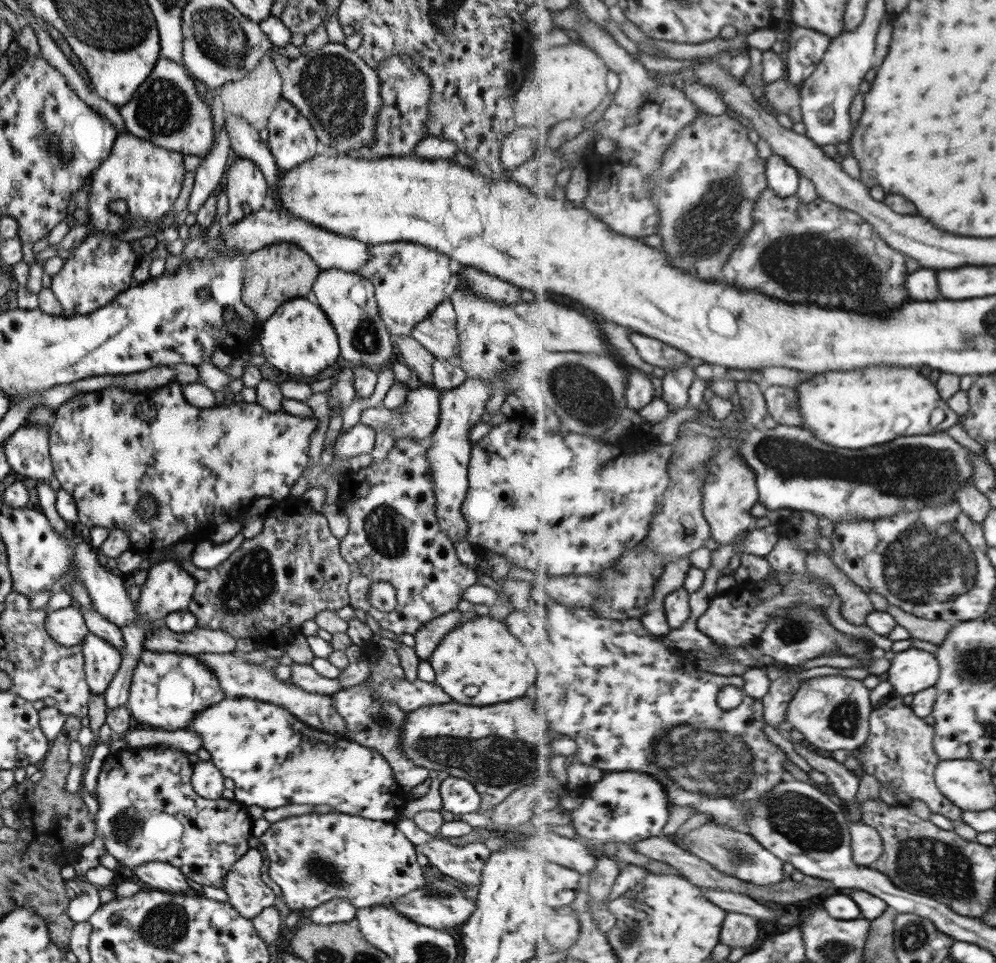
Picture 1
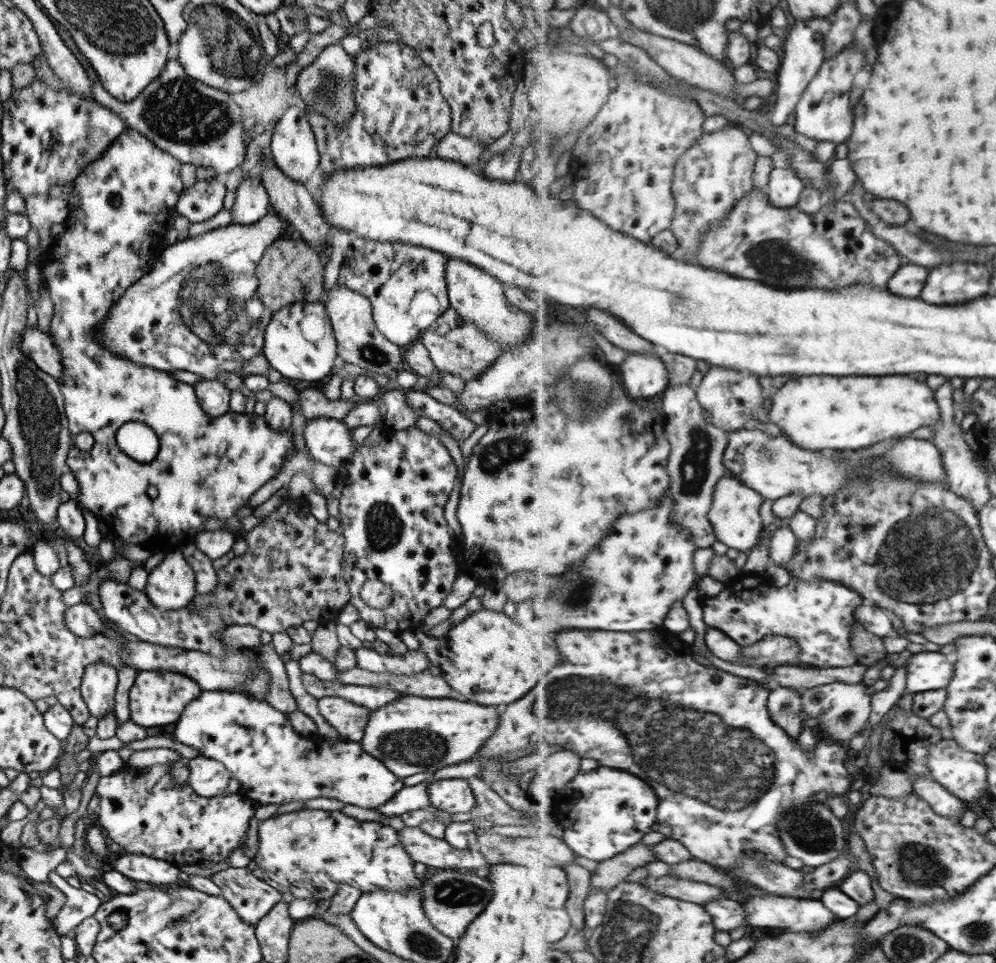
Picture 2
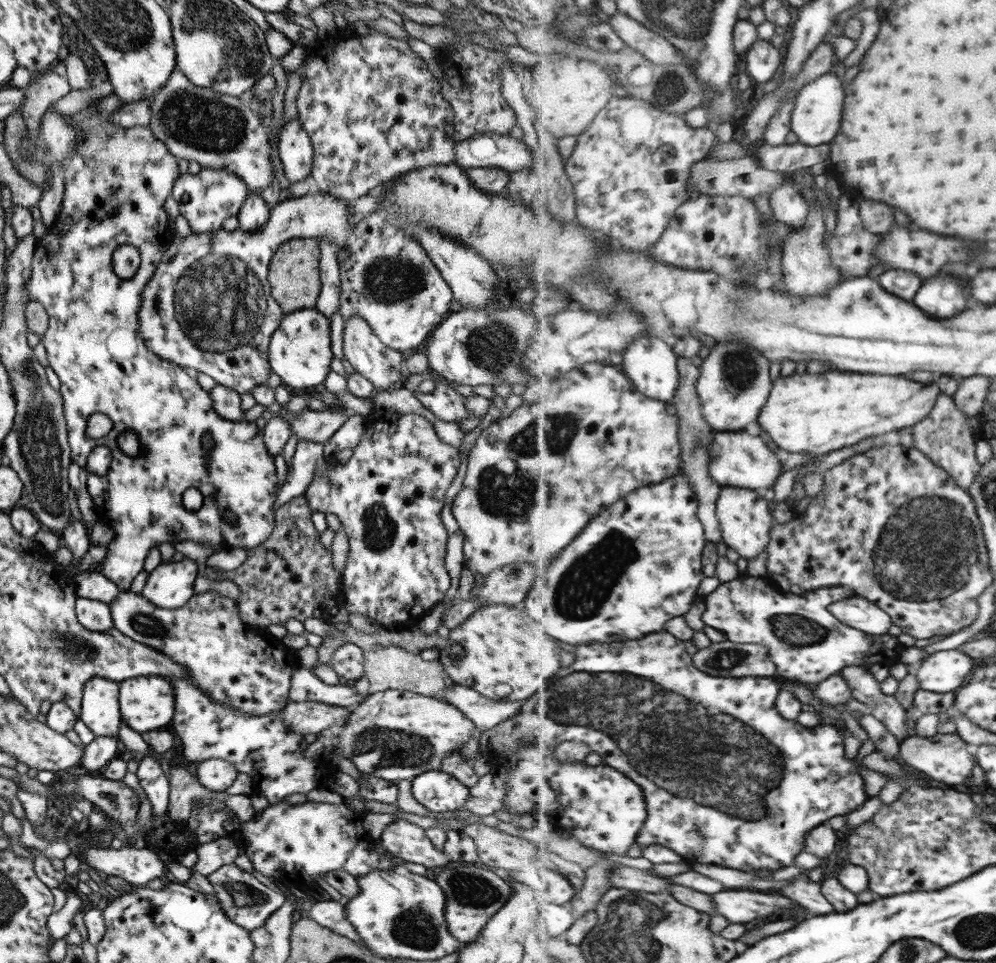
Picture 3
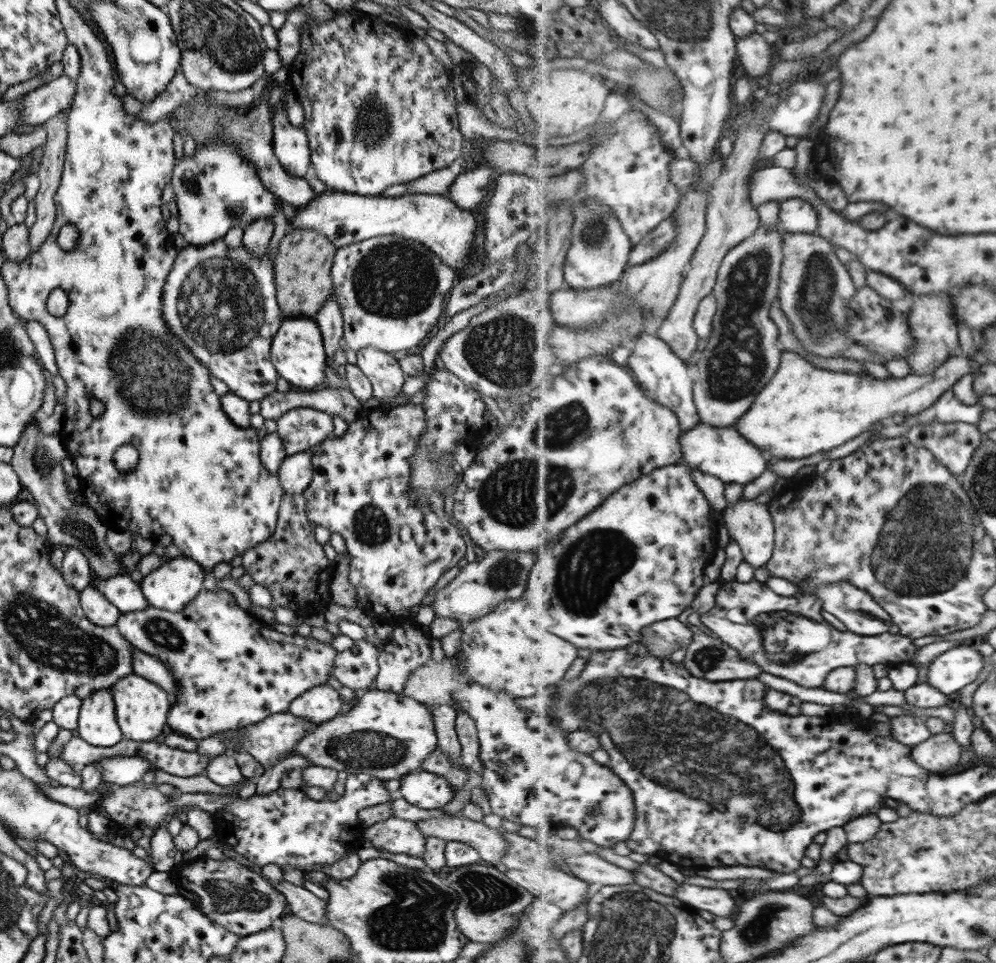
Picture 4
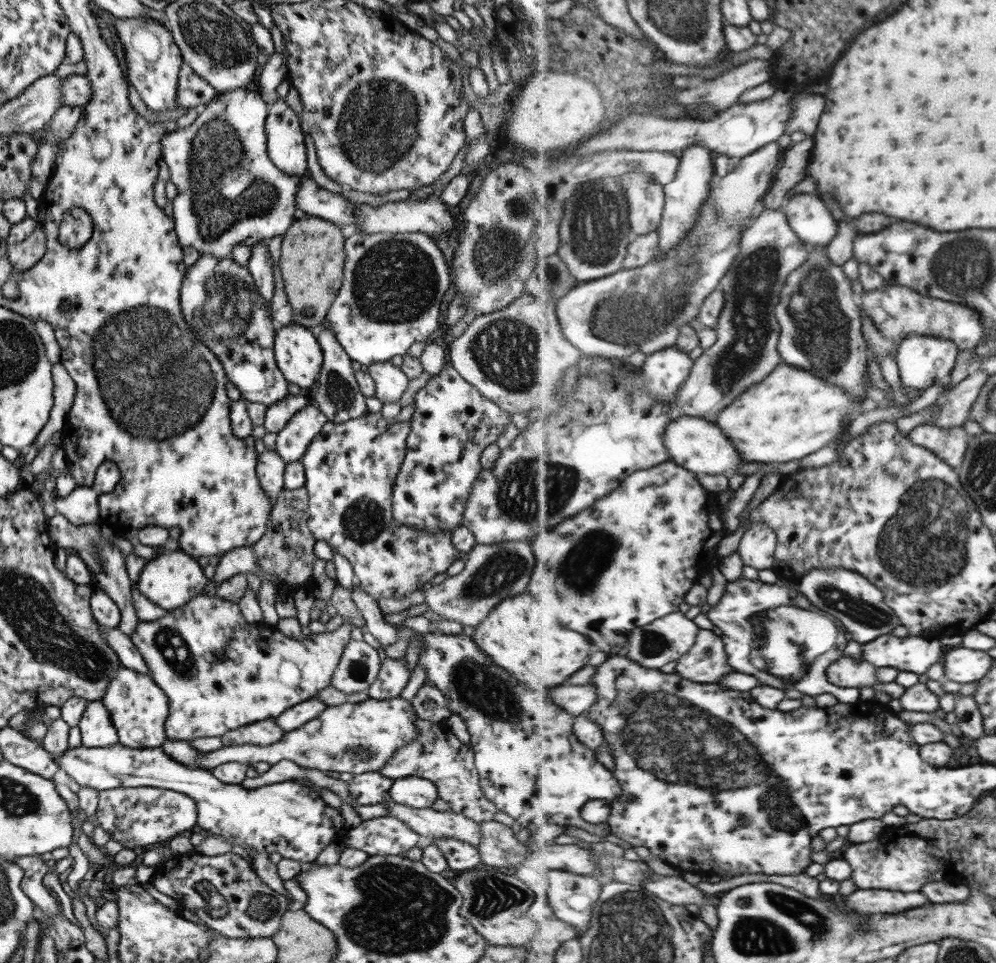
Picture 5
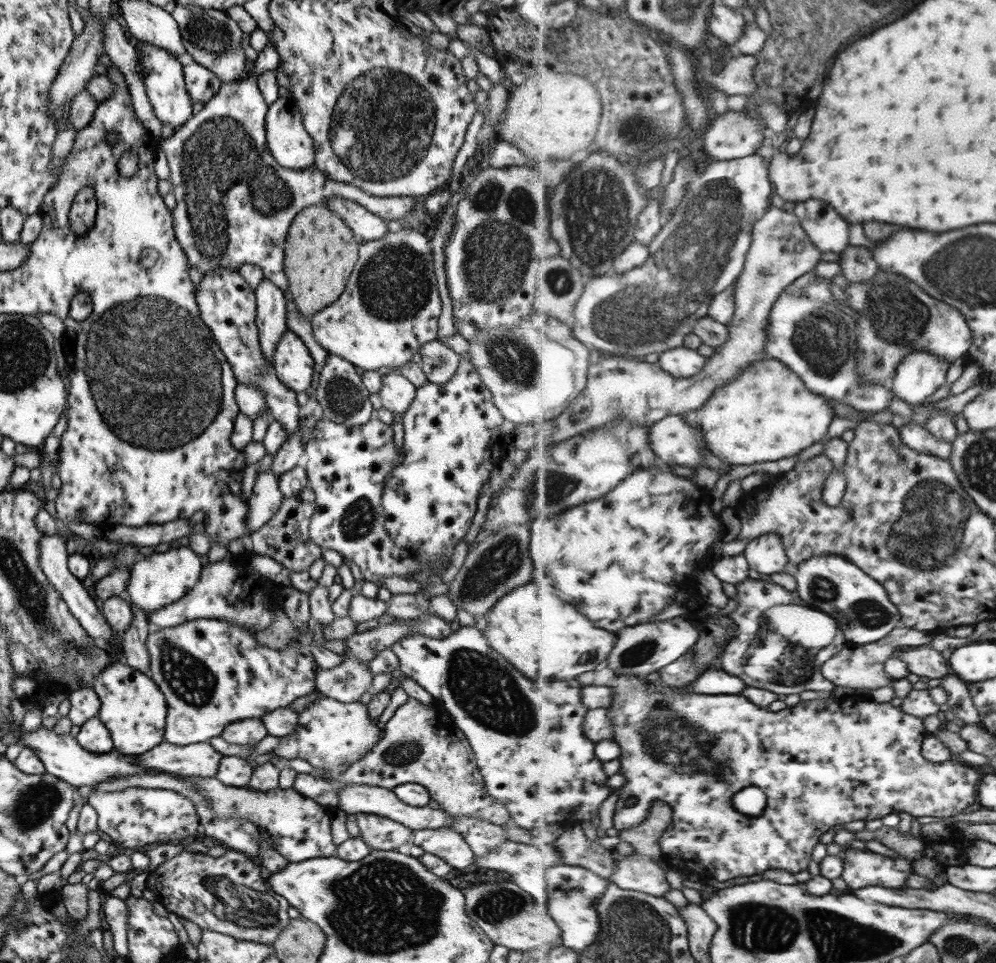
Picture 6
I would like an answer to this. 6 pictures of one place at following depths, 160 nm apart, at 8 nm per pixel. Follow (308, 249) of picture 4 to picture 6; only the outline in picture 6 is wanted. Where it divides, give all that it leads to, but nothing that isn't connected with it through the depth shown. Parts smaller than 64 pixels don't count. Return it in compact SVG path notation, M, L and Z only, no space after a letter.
M324 203L302 208L293 217L284 242L282 265L295 307L307 320L345 291L346 280L358 257L360 242L360 238Z

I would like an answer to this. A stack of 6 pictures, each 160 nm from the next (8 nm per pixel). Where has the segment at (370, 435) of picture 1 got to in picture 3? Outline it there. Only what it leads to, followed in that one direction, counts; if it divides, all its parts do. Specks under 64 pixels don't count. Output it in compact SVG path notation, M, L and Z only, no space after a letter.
M298 440L294 453L291 456L291 469L287 471L285 482L281 485L275 497L274 510L286 500L303 494L306 486L312 481L314 462L321 458L322 444Z

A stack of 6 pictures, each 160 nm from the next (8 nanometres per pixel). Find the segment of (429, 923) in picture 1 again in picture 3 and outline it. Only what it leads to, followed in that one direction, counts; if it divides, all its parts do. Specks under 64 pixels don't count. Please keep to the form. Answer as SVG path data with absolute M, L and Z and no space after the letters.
M455 863L446 866L435 876L435 884L444 893L445 925L448 933L461 944L471 942L485 928L487 920L501 910L512 893L512 888L500 872L486 868L481 863Z

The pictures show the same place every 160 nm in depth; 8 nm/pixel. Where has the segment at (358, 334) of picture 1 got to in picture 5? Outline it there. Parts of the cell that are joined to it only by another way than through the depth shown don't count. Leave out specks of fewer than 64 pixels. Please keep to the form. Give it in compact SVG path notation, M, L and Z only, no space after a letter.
M390 362L369 364L367 373L373 379L374 397L382 404L397 402L407 388L407 376Z

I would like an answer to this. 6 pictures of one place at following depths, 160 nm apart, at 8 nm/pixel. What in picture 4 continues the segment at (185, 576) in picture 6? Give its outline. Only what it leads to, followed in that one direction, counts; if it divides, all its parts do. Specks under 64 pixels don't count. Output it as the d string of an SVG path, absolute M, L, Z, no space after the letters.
M168 557L139 582L149 606L175 612L203 590L204 569L189 557Z

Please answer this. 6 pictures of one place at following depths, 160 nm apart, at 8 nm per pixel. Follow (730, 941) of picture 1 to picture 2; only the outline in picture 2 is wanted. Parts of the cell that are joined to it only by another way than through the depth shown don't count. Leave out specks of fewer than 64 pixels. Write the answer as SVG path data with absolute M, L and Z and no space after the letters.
M715 900L715 902L709 902L705 908L713 916L714 922L717 924L717 930L731 932L731 930L743 926L748 933L751 932L749 922L747 922L747 912L739 902L735 902L735 900Z

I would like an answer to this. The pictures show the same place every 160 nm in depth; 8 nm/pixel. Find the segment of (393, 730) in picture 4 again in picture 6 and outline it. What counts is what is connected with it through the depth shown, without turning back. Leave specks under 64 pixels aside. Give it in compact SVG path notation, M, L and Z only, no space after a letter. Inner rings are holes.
M321 697L315 699L311 705L307 705L298 712L298 721L294 731L286 737L278 739L261 740L254 744L252 754L274 751L278 758L291 760L301 758L313 768L324 768L331 773L341 773L346 768L357 762L366 752L372 750L376 742L384 732L377 727L377 719L371 719L368 715L367 705L359 700L342 703L338 700ZM161 741L151 750L132 757L147 773L176 778L214 778L222 754L207 742L179 746Z

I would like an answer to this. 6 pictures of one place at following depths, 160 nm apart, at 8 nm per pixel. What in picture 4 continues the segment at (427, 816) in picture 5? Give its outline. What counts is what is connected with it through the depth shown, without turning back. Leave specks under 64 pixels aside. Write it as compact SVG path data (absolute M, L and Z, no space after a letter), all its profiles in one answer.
M445 816L445 819L427 819L417 821L419 834L427 838L441 838L445 843L458 841L473 848L480 857L480 862L499 866L505 840L501 836L501 829L491 829L481 821L468 820L457 816Z

